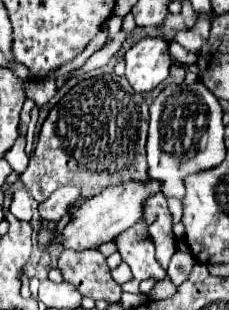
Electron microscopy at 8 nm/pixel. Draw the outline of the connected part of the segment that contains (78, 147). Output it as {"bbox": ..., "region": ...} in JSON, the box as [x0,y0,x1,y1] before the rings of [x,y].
{"bbox":[20,65,186,202],"region":[[[172,65],[170,75],[156,91],[136,95],[126,77],[114,73],[92,77],[76,83],[48,113],[38,145],[30,159],[28,169],[20,175],[31,196],[38,202],[58,189],[60,185],[76,185],[84,197],[102,191],[114,183],[128,179],[148,179],[148,163],[144,155],[148,133],[148,101],[154,101],[160,91],[172,83],[182,83],[186,71]]]}

